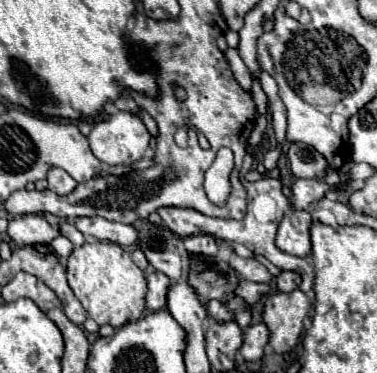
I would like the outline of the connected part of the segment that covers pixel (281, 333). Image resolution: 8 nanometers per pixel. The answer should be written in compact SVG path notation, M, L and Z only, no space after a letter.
M302 290L290 294L274 294L266 298L264 322L270 330L270 346L274 352L290 352L302 334L304 318L310 312L310 300Z

